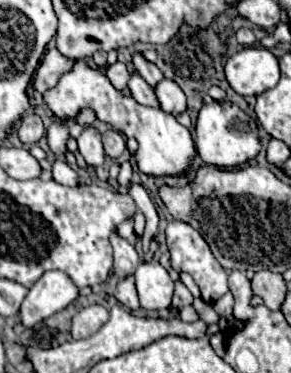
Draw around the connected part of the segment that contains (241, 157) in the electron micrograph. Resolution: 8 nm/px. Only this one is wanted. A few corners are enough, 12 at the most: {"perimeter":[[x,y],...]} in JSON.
{"perimeter":[[229,101],[205,103],[195,145],[207,165],[261,151],[257,121]]}

